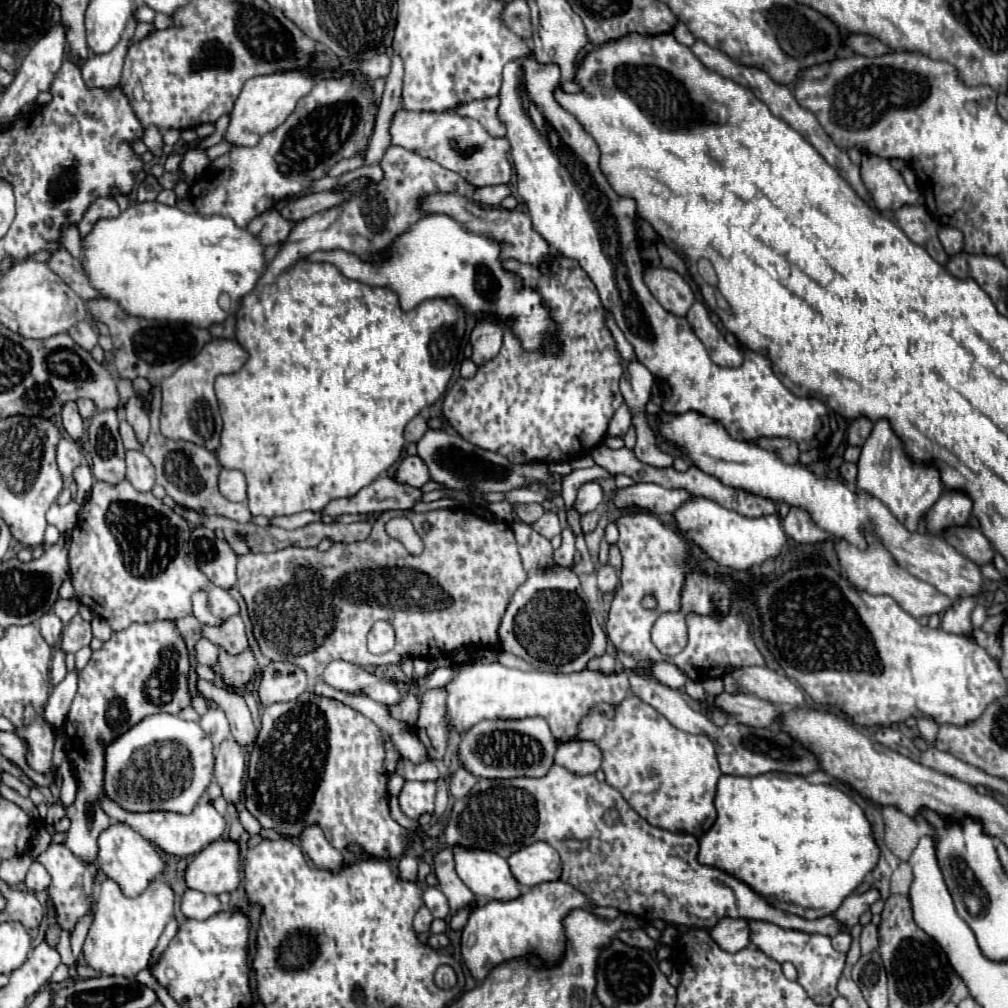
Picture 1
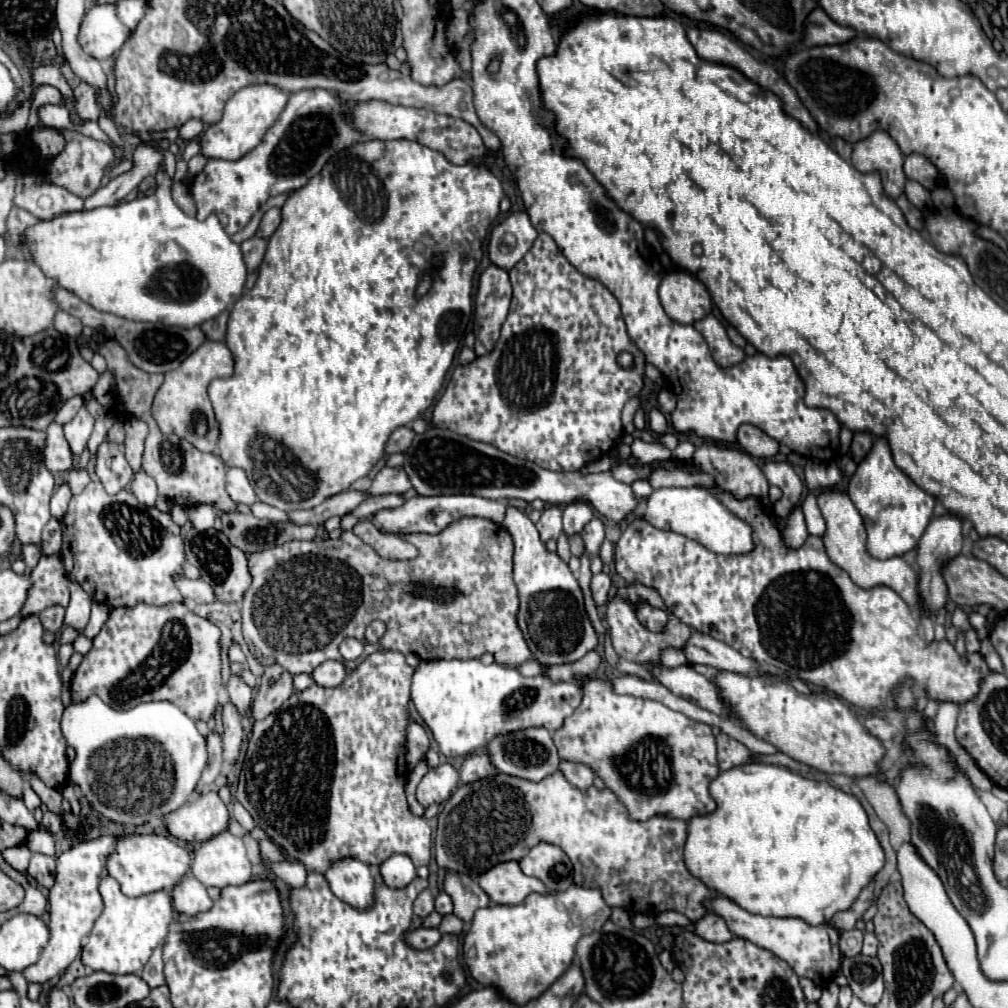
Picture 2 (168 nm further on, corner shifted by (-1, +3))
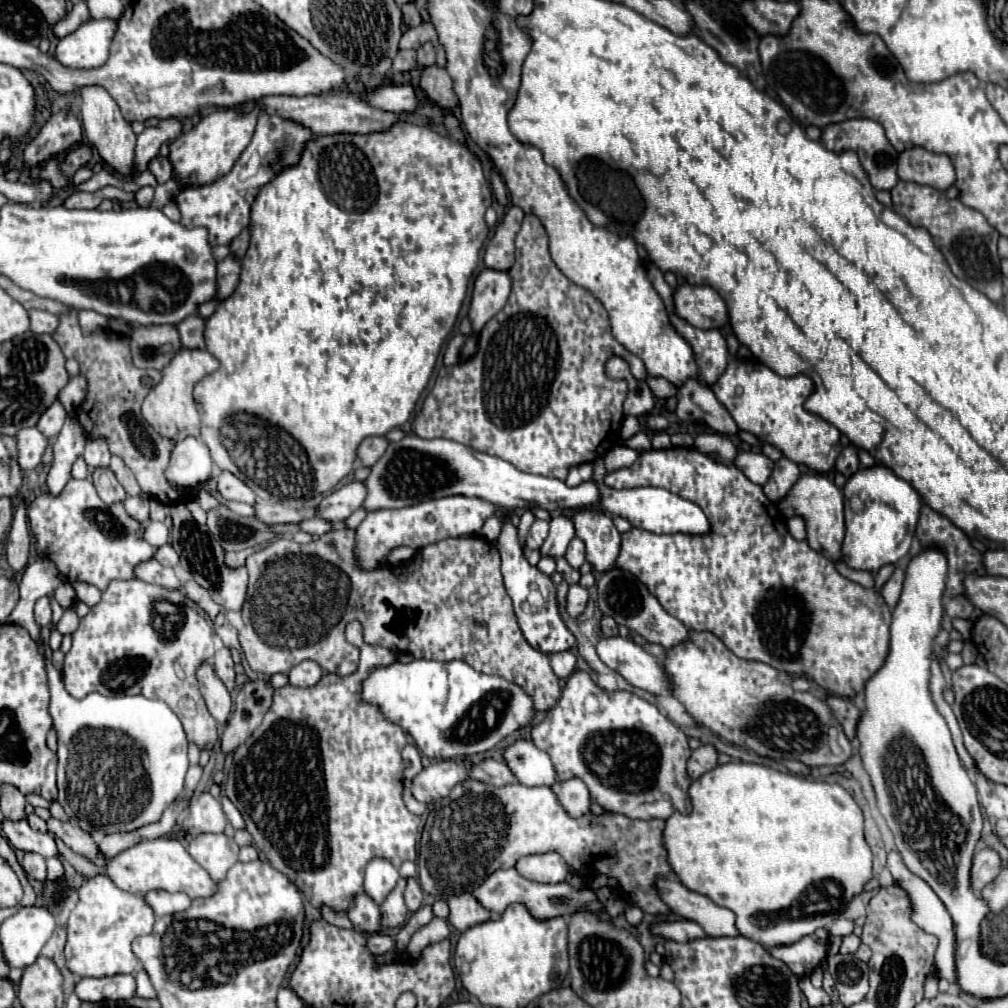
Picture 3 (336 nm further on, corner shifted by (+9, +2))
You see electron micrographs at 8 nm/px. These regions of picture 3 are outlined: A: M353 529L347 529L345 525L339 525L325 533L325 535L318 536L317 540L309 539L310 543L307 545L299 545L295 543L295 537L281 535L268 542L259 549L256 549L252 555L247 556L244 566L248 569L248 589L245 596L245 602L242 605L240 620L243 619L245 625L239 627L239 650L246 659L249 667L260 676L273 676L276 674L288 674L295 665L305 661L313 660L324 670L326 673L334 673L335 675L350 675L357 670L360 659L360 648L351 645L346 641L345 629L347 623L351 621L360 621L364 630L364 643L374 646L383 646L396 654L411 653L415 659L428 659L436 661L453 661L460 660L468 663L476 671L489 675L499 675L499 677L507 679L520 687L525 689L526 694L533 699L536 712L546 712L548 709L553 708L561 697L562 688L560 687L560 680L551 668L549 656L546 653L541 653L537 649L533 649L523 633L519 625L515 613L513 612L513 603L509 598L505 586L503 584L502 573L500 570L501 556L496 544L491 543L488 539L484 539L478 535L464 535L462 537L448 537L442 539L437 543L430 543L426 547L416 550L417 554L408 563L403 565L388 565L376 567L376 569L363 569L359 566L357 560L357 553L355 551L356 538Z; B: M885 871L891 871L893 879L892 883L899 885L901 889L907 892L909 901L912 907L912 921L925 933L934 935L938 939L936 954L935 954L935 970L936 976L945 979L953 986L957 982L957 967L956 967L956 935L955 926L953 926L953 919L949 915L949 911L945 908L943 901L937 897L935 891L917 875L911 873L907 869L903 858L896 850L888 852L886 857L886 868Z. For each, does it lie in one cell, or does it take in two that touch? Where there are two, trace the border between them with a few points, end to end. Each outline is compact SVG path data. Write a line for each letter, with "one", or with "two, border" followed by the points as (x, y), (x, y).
A: one
B: one

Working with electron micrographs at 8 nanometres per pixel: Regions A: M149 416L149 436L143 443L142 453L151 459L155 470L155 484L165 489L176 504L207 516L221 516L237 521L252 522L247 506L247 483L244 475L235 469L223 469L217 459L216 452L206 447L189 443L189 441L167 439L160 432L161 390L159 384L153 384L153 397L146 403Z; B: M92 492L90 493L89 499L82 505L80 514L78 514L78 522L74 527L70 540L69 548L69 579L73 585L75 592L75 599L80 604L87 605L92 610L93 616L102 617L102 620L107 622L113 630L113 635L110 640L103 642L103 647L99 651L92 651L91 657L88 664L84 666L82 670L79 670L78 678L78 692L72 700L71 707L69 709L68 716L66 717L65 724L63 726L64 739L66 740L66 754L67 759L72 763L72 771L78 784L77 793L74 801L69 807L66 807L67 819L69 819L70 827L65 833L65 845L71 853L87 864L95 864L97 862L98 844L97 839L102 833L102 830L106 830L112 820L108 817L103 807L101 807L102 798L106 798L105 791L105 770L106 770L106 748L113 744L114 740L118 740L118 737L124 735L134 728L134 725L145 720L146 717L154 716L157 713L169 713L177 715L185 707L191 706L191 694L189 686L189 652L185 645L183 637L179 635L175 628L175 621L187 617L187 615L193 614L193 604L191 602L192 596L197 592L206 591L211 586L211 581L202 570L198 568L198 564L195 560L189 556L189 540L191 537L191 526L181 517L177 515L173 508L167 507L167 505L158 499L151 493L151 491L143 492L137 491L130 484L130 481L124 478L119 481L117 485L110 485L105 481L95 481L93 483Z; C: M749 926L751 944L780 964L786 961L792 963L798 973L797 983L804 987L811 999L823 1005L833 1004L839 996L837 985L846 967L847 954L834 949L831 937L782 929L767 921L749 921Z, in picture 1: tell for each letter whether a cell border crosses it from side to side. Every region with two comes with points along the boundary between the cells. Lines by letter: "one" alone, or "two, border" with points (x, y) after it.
A: two, border (221, 468), (216, 480), (219, 492), (230, 500), (246, 502)
B: two, border (174, 622), (171, 620), (153, 620), (148, 623), (134, 622), (120, 631), (113, 632)
C: one

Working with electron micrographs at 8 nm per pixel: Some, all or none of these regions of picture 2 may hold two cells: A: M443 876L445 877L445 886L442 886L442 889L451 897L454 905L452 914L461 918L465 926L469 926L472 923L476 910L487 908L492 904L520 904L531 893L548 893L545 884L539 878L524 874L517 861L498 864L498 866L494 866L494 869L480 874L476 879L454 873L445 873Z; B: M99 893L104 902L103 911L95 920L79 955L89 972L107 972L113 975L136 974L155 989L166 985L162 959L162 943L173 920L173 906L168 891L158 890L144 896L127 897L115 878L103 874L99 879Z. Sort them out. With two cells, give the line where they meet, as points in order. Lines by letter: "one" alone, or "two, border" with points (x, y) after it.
A: two, border (476, 879), (475, 881), (493, 903)
B: two, border (161, 945), (150, 954), (139, 974)

